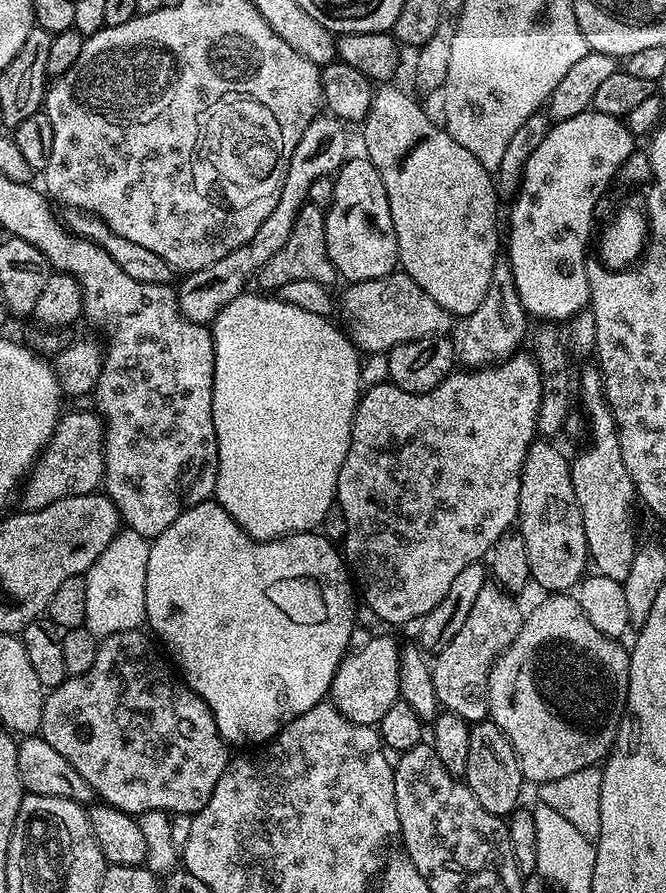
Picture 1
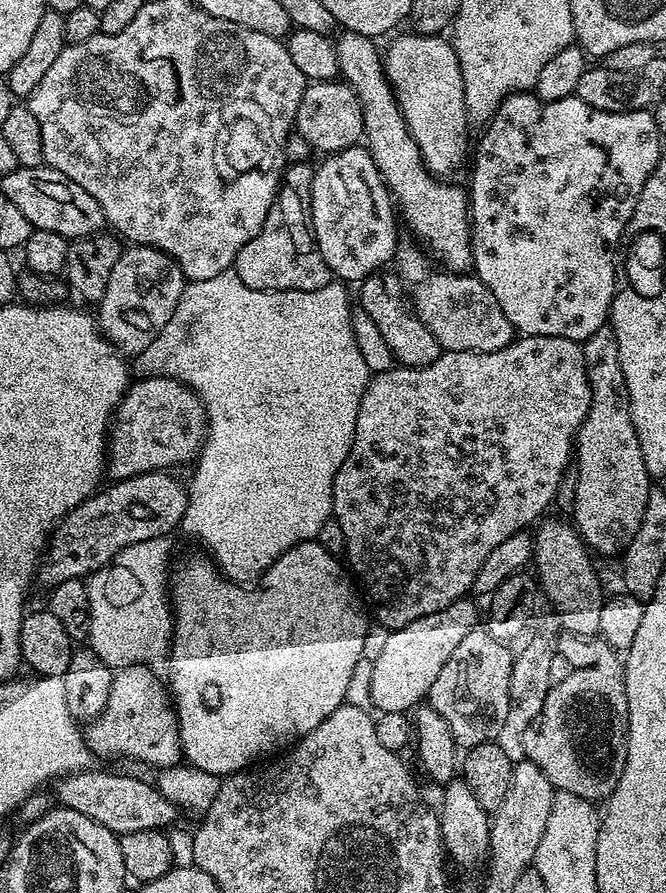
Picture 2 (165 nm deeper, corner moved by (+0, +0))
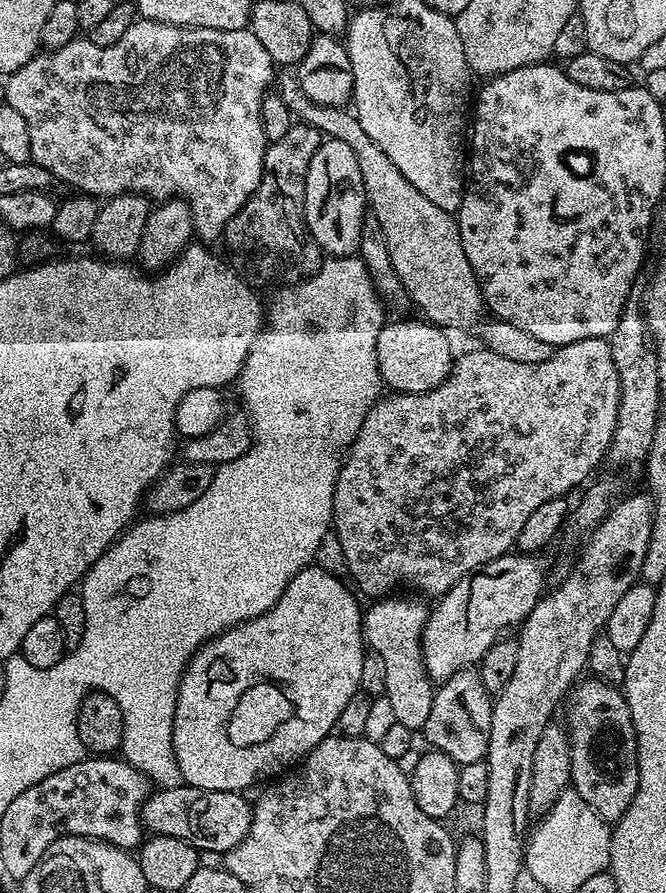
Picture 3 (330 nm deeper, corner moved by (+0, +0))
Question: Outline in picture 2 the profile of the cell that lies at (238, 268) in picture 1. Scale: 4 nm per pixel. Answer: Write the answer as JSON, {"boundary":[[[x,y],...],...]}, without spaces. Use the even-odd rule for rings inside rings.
{"boundary":[[[340,78],[309,83],[302,94],[302,102],[298,102],[294,128],[320,154],[357,147],[364,135],[364,119],[358,94]]]}

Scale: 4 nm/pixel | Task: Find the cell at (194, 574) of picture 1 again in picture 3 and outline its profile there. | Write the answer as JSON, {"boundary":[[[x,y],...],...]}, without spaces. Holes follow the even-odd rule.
{"boundary":[[[309,566],[304,568],[286,586],[282,598],[266,614],[248,620],[236,628],[227,629],[222,635],[206,641],[192,656],[192,661],[186,666],[184,677],[180,680],[180,689],[174,701],[174,722],[172,723],[172,757],[178,762],[180,779],[189,788],[202,790],[218,790],[219,792],[243,793],[244,788],[264,780],[267,776],[276,778],[285,770],[304,759],[318,742],[322,742],[333,731],[332,728],[340,720],[340,715],[348,708],[348,703],[361,691],[362,664],[366,655],[364,642],[364,622],[362,619],[362,604],[352,597],[353,589],[339,576],[330,574],[326,570]]]}

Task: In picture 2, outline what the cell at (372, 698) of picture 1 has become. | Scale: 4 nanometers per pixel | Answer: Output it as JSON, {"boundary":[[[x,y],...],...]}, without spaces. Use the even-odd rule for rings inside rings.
{"boundary":[[[468,598],[459,600],[438,614],[426,614],[426,618],[418,618],[406,626],[391,629],[386,646],[375,653],[373,660],[376,661],[368,676],[368,696],[372,699],[371,707],[377,713],[411,713],[427,697],[430,686],[434,686],[434,678],[438,678],[450,654],[454,654],[462,638],[477,627],[476,608],[470,601]]]}

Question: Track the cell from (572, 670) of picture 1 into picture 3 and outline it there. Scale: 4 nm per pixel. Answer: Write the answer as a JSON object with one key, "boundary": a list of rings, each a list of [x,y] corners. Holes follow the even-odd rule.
{"boundary":[[[589,679],[584,688],[588,700],[576,701],[567,720],[570,742],[571,787],[610,826],[626,814],[638,790],[638,746],[636,731],[623,691],[599,680]]]}

